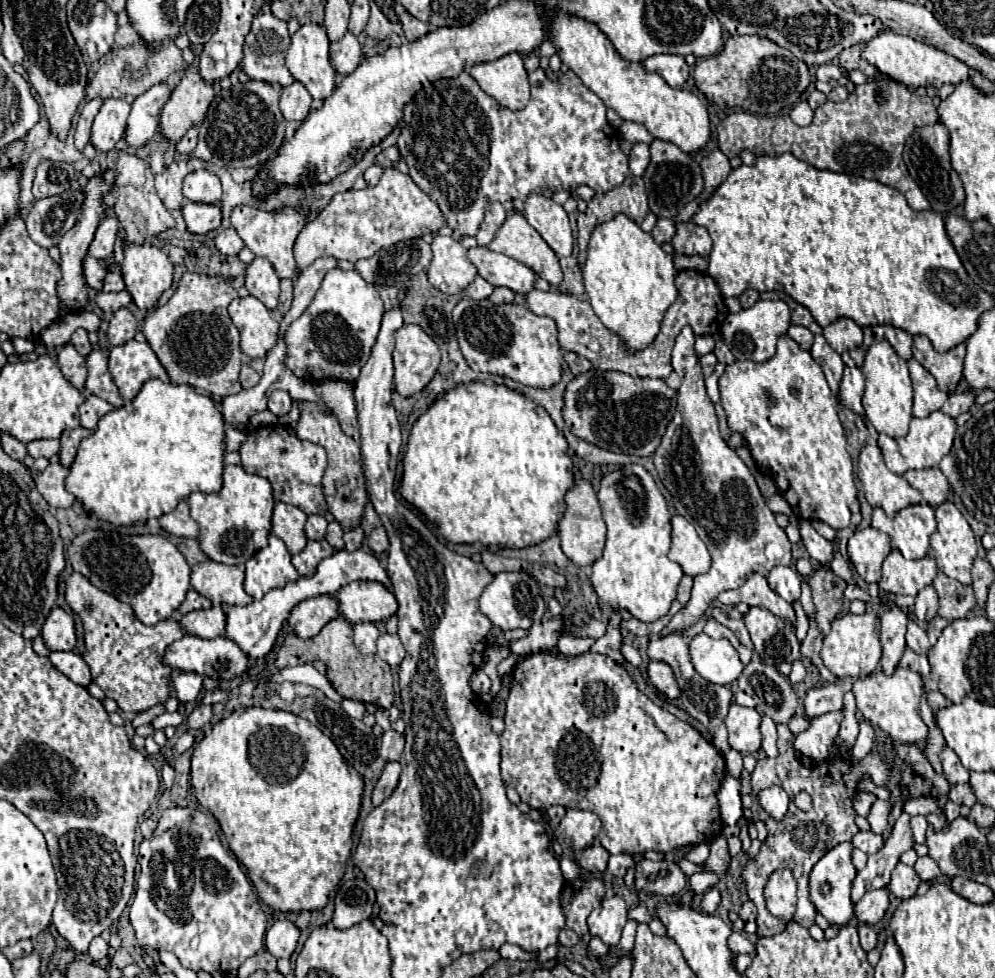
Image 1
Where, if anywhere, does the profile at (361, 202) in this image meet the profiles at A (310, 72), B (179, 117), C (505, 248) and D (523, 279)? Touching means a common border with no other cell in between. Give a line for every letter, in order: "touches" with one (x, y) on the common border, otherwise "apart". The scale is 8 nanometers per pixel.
A: apart
B: apart
C: apart
D: apart

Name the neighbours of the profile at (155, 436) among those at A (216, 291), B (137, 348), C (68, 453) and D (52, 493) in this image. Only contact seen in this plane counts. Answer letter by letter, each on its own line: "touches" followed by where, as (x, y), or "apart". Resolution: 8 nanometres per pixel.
A: touches (191, 387)
B: touches (144, 384)
C: touches (78, 448)
D: touches (66, 488)

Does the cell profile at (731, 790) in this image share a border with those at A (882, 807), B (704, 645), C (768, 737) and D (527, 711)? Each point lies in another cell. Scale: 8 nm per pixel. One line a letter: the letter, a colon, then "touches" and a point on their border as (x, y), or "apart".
A: apart
B: apart
C: apart
D: touches (717, 802)

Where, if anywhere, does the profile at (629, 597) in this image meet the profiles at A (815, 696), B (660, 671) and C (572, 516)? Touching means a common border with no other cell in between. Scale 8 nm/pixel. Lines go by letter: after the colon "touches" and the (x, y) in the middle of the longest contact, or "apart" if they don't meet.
A: apart
B: apart
C: touches (604, 523)

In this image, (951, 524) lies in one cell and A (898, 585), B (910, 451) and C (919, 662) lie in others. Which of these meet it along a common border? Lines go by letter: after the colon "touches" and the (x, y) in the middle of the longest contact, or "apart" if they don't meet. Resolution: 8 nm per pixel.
A: touches (935, 560)
B: apart
C: apart

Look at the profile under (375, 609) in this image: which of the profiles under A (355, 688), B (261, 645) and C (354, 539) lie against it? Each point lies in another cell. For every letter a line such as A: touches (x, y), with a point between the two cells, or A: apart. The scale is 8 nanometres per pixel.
A: touches (346, 618)
B: touches (362, 579)
C: apart

